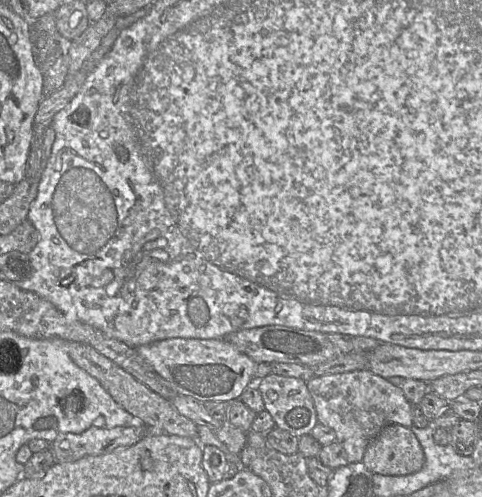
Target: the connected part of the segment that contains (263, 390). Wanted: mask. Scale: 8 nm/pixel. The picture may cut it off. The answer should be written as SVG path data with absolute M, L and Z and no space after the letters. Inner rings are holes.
M270 374L255 384L275 427L301 437L310 434L318 424L314 403L305 381Z

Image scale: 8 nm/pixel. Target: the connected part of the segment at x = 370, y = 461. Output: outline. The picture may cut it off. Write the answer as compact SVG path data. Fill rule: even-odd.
M398 424L385 426L368 444L362 463L373 474L400 476L420 471L425 456L412 429Z

